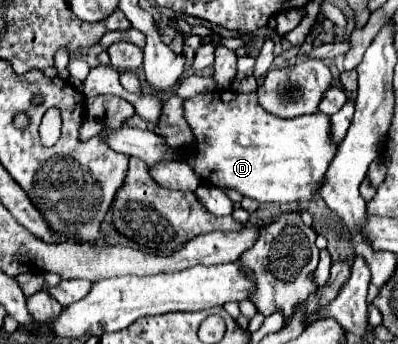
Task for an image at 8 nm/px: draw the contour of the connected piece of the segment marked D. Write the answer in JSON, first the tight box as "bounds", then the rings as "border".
{"bounds":[177,89,337,203],"border":[[[231,89],[225,91],[207,91],[197,93],[183,101],[183,115],[191,127],[195,141],[189,147],[177,149],[177,159],[187,163],[195,175],[201,177],[203,183],[235,189],[245,197],[251,197],[259,203],[293,203],[293,201],[309,201],[317,193],[317,185],[325,175],[329,161],[335,157],[337,147],[333,147],[333,139],[329,139],[329,117],[325,113],[311,113],[293,119],[281,119],[269,115],[257,101],[257,91],[253,93],[235,93]]]}

